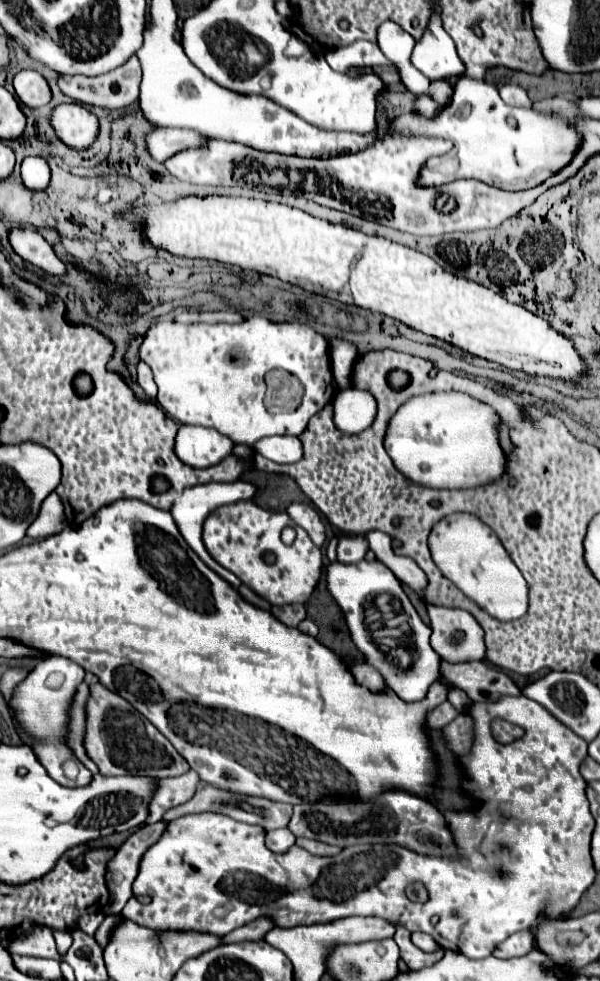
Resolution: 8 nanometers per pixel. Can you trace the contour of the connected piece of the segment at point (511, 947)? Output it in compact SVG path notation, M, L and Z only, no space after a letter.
M519 931L515 935L511 935L509 939L505 939L503 943L499 943L493 951L495 957L503 957L503 959L511 959L511 957L521 957L527 955L533 949L533 937L527 931Z

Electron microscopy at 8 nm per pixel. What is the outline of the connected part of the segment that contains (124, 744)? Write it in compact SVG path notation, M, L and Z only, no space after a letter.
M101 683L89 685L85 707L83 747L89 759L99 767L101 775L141 775L141 777L175 777L189 769L187 761L171 747L171 743L131 707L123 697L115 695Z

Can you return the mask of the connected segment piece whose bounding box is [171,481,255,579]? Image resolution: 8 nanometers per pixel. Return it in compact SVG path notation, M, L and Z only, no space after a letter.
M235 481L235 483L203 483L203 485L195 485L195 487L189 487L189 489L185 489L183 493L181 493L181 497L179 499L175 499L175 503L173 503L173 507L171 507L171 515L173 515L173 519L177 519L177 527L179 527L179 531L181 531L181 535L183 535L183 539L187 541L187 545L201 557L201 561L209 567L209 569L213 569L219 577L223 577L223 579L227 579L229 575L233 575L231 571L225 571L209 553L207 553L207 549L205 549L205 545L203 545L203 541L201 541L201 527L203 527L203 521L207 519L207 515L211 513L211 511L215 511L219 505L223 505L223 503L237 503L239 499L253 499L253 495L255 495L255 487L251 485L251 483L245 483L245 481Z

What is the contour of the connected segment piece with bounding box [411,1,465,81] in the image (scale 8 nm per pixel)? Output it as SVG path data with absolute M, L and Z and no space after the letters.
M433 1L433 15L413 49L411 61L431 81L461 77L465 71L465 65L455 51L453 39L443 29L441 9L437 1Z

